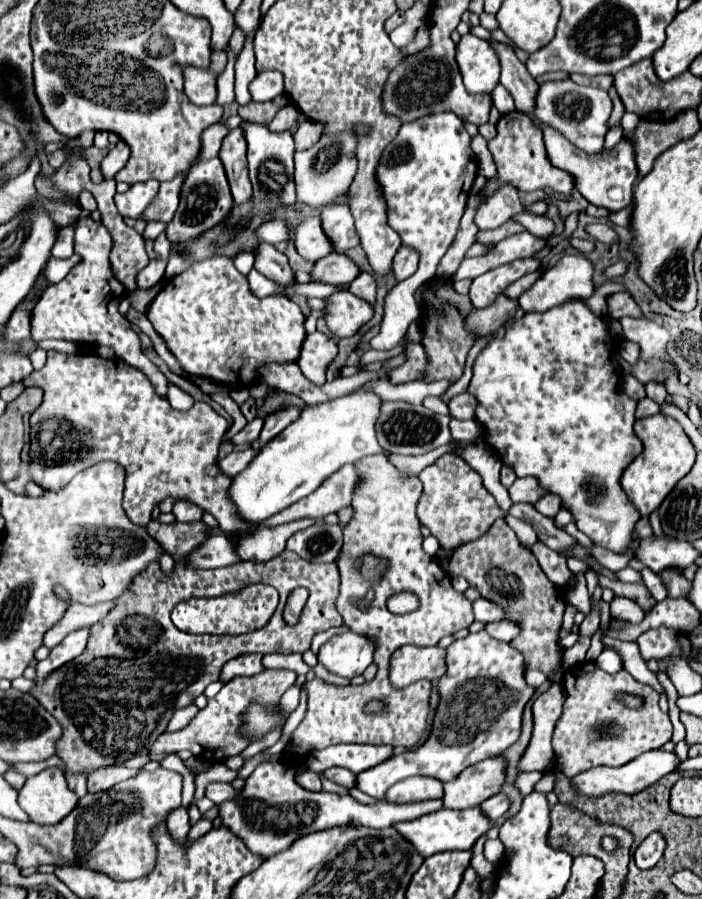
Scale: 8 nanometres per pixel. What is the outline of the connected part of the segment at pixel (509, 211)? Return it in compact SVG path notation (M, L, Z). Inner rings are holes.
M506 182L492 196L484 198L482 204L478 204L474 214L474 224L482 230L492 230L508 222L510 216L518 212L522 212L518 190Z

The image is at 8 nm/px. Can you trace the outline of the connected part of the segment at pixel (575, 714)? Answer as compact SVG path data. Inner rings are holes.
M586 662L570 668L562 678L566 690L564 710L556 722L552 748L556 754L556 766L568 778L592 768L592 766L622 766L642 752L656 750L672 738L672 722L668 712L662 712L658 706L660 694L638 682L626 670L618 674L608 674L600 670L594 662ZM608 682L614 682L612 688ZM616 690L640 694L644 706L640 710L630 710L614 700Z

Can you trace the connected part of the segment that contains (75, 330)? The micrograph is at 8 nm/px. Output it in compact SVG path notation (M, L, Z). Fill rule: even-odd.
M84 216L74 222L74 252L82 260L70 270L70 274L62 282L48 286L44 290L40 302L32 312L32 322L30 322L32 340L40 342L40 340L56 338L76 344L112 346L118 358L122 358L126 364L132 364L134 368L140 368L148 378L152 378L152 384L156 384L160 396L166 396L166 384L168 384L166 376L142 352L140 338L134 332L132 324L118 314L118 304L124 298L126 288L112 272L112 264L110 264L112 246L114 240L108 228L100 220L92 220L90 216Z

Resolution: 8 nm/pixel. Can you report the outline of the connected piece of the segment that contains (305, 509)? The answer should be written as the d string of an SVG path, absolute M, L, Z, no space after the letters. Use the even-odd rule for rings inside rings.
M352 464L340 468L340 472L334 472L324 484L306 496L304 500L298 500L296 504L288 506L284 512L278 512L270 516L259 526L276 528L280 524L292 522L292 520L302 520L302 518L312 518L312 520L322 520L326 514L332 514L340 510L342 506L350 504L352 498L352 480L356 480L356 474L352 472Z

